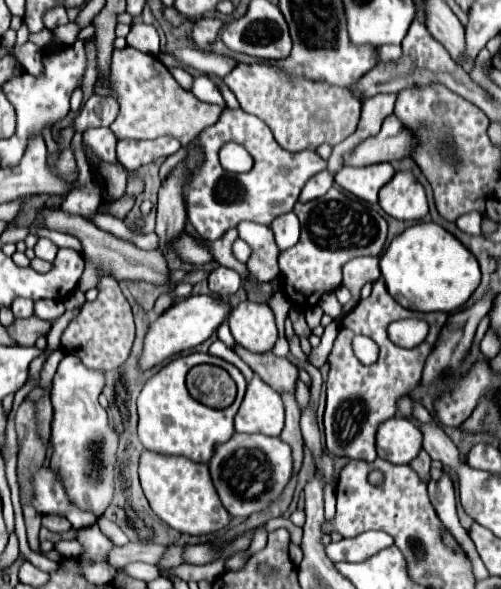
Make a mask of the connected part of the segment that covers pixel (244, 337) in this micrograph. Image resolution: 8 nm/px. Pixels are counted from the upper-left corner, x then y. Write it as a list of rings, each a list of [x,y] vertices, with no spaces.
[[[240,302],[228,316],[230,332],[242,348],[254,354],[266,354],[274,348],[278,330],[270,306],[258,302]]]

